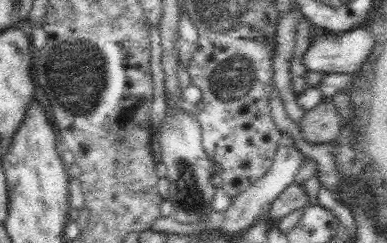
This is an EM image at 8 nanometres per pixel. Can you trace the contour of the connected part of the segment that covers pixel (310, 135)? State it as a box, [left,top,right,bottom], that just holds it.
[302,99,344,144]

